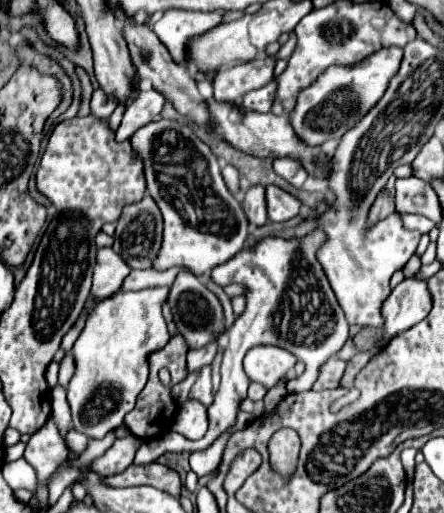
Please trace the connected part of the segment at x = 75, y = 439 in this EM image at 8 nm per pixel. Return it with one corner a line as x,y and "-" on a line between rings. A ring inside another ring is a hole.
70,429
70,433
66,435
66,443
68,443
68,447
70,447
72,451
82,453
82,451
86,449
86,445
88,445
88,437
86,437
86,435
80,435
78,431
72,431
72,429

